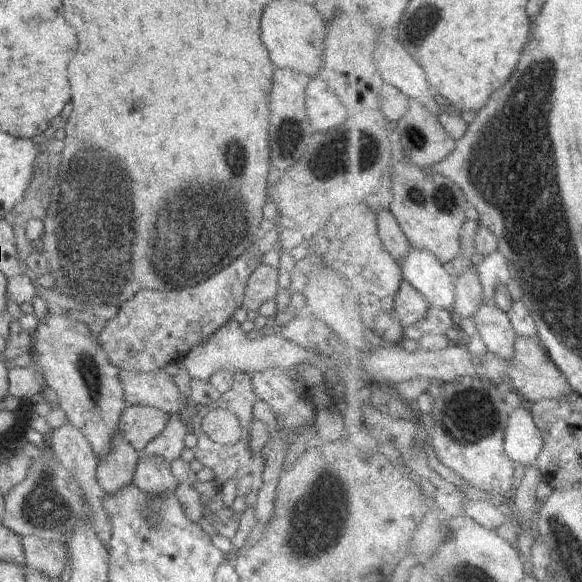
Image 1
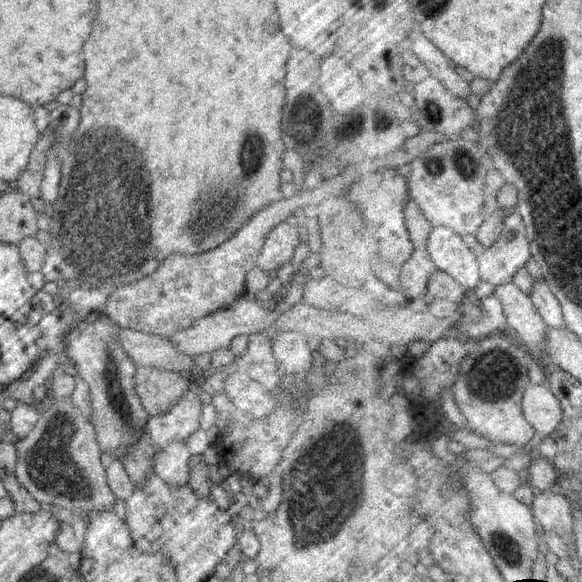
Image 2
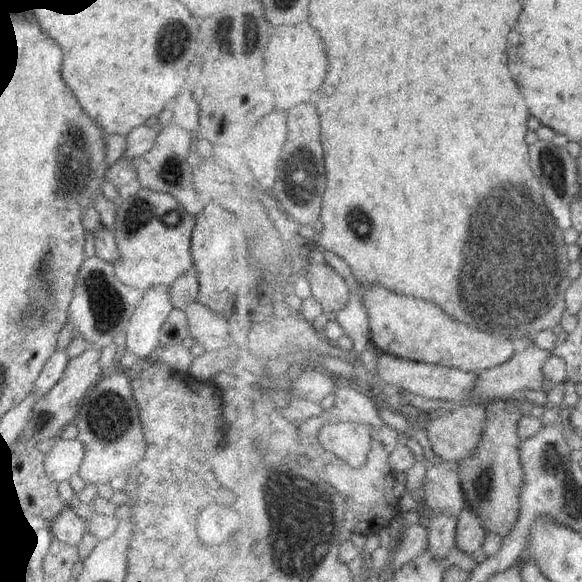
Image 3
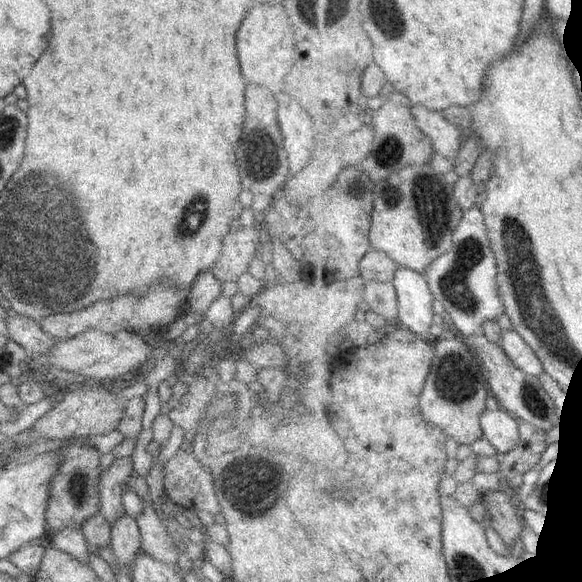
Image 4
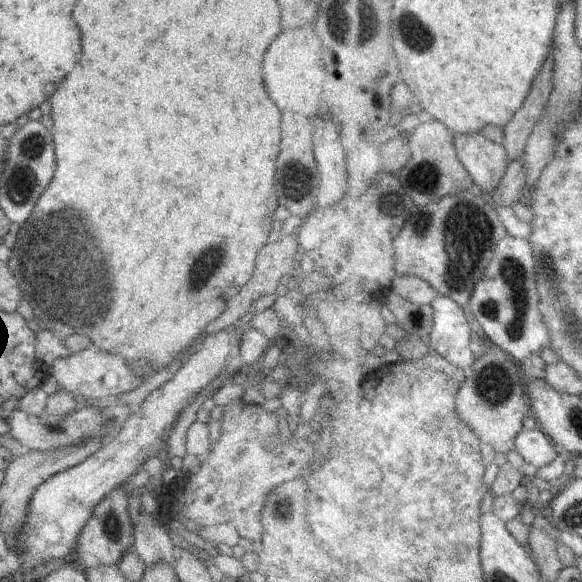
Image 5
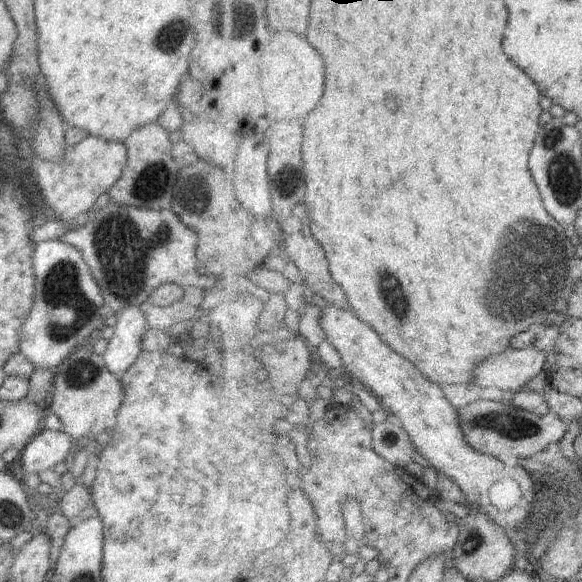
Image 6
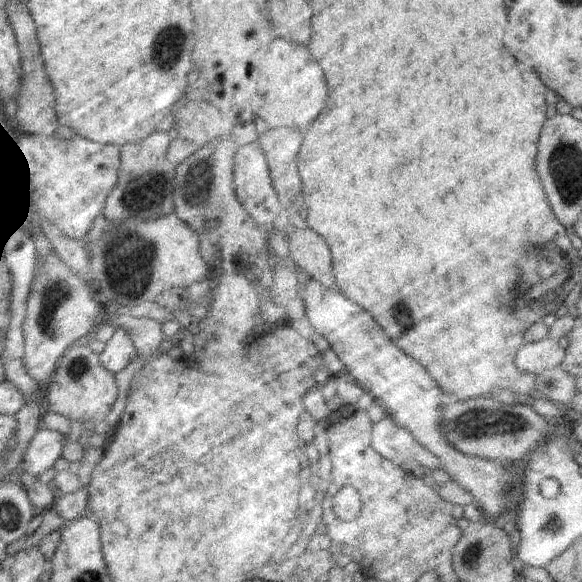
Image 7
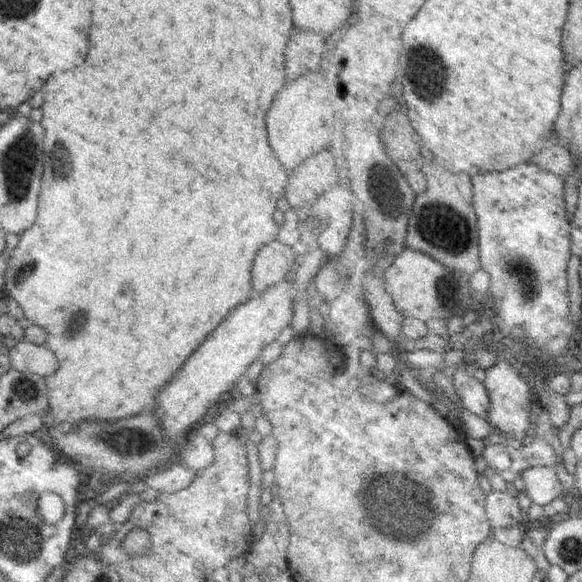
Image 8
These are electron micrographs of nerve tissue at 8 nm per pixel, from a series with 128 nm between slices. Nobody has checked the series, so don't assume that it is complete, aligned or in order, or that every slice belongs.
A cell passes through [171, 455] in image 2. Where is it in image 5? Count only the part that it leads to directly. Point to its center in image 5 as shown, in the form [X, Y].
[157, 581]

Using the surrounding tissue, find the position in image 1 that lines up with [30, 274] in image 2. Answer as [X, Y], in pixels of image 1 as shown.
[16, 309]

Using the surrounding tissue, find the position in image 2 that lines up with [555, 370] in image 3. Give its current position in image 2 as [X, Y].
[55, 330]

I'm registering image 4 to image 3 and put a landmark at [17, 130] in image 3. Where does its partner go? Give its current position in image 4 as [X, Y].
[542, 100]

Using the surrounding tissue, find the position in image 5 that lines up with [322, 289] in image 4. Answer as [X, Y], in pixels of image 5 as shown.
[357, 307]

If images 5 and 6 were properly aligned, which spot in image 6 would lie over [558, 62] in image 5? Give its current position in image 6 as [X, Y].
[23, 62]

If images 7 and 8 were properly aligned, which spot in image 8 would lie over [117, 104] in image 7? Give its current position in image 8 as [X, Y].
[472, 131]

